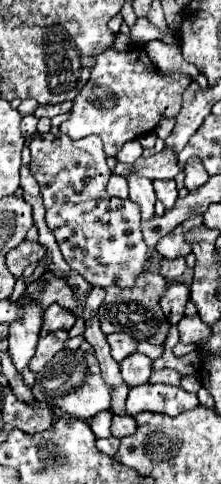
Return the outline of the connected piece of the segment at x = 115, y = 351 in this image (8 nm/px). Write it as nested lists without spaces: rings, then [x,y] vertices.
[[[119,332],[119,334],[109,334],[107,336],[107,342],[111,346],[111,356],[121,362],[123,358],[127,358],[129,354],[135,352],[137,348],[137,340],[131,340],[131,336],[127,336],[125,332]]]

